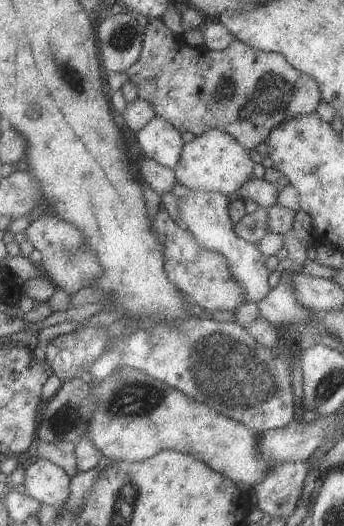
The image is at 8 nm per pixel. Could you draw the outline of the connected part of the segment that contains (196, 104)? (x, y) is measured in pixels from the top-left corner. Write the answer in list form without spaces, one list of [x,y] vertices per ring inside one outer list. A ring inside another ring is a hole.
[[[160,18],[148,20],[144,27],[140,58],[126,74],[137,86],[138,97],[151,103],[156,115],[170,121],[181,133],[189,131],[197,136],[217,128],[232,135],[251,152],[259,143],[267,141],[271,130],[279,127],[283,121],[313,113],[322,101],[319,83],[295,69],[281,54],[252,48],[237,39],[223,51],[209,50],[204,46],[193,47],[185,42],[183,35],[173,35]]]

